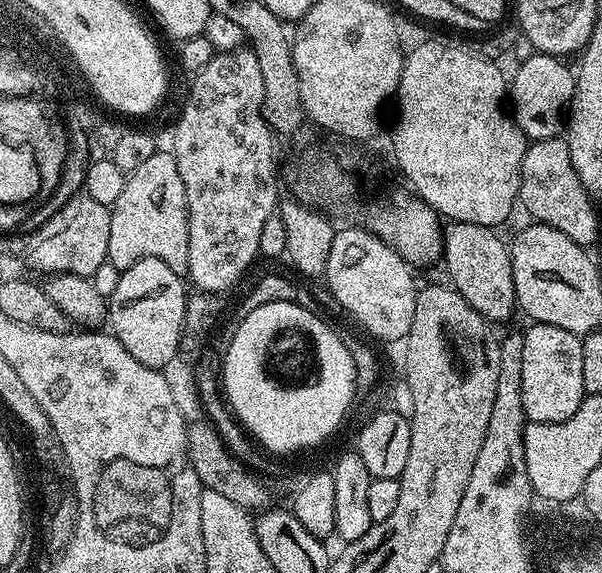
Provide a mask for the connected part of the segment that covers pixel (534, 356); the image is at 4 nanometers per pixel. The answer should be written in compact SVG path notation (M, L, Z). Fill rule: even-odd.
M530 323L524 329L523 342L523 410L526 421L534 424L558 424L567 422L579 410L586 398L583 386L583 346L582 337L571 334L567 330L559 330L559 326Z

